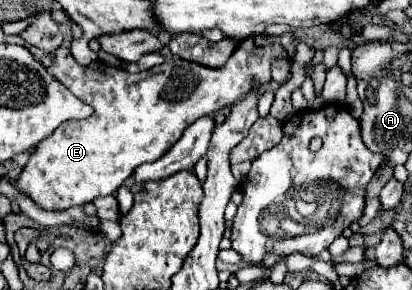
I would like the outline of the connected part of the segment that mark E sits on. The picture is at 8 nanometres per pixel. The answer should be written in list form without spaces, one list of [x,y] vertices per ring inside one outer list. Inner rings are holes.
[[[285,32],[281,36],[251,36],[245,38],[233,52],[233,56],[227,60],[221,68],[209,68],[197,62],[175,58],[171,62],[163,62],[147,72],[129,74],[123,68],[107,66],[101,60],[91,62],[89,66],[81,66],[71,56],[69,48],[57,48],[55,52],[55,64],[49,68],[49,72],[63,82],[79,100],[93,106],[93,114],[85,120],[69,120],[61,124],[37,150],[31,154],[27,166],[23,168],[17,188],[31,196],[41,208],[45,210],[67,210],[71,206],[81,206],[97,196],[113,194],[131,174],[133,170],[143,162],[155,162],[161,158],[183,134],[183,130],[193,124],[201,116],[213,116],[215,112],[233,106],[241,98],[245,98],[249,92],[263,90],[273,78],[271,78],[271,62],[279,58],[295,58],[295,44],[297,36],[293,32]]]

